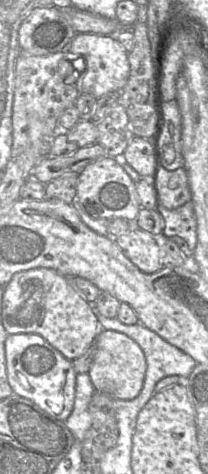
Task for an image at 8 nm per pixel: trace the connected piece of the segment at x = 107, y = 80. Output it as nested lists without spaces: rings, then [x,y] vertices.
[[[76,33],[64,51],[85,59],[85,72],[80,73],[78,82],[80,94],[88,93],[97,99],[111,92],[121,92],[126,85],[130,73],[128,52],[115,35]]]

